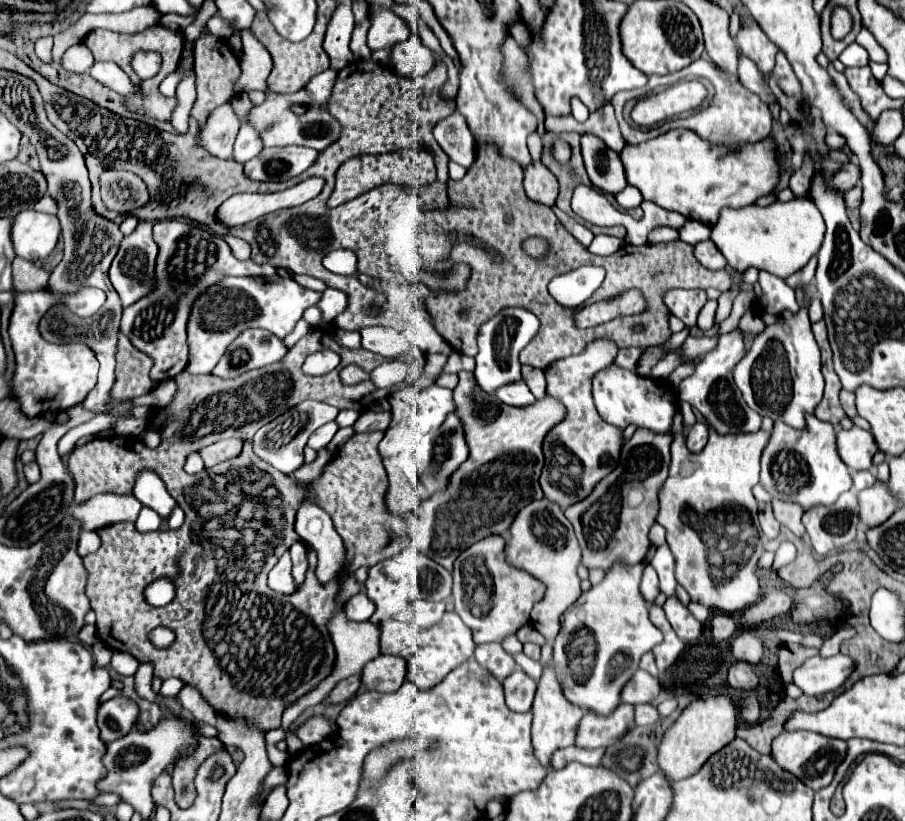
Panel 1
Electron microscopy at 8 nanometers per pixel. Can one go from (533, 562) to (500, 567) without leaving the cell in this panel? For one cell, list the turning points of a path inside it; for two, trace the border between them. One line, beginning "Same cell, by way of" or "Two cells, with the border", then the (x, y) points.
Two cells, with the border (506, 536), (507, 549), (505, 551), (507, 559), (514, 566), (527, 570), (532, 576), (539, 578), (546, 585), (544, 597), (531, 611), (530, 623)

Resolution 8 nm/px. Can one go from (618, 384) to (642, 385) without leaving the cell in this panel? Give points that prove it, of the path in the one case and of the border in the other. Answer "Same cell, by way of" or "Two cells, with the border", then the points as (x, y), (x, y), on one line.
Same cell, by way of (629, 394)

